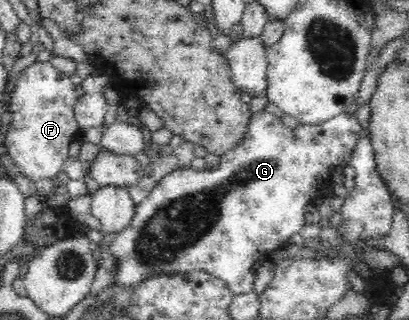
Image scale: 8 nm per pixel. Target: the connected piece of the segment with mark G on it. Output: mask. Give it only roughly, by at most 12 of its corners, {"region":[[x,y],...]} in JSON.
{"region":[[265,110],[178,168],[110,246],[115,283],[205,269],[236,295],[352,166],[342,111]]}

